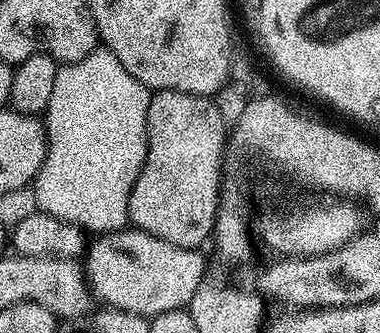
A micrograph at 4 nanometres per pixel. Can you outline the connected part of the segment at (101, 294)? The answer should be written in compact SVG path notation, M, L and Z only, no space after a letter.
M127 226L120 232L104 232L95 235L89 241L84 253L84 271L86 282L90 285L90 295L95 301L107 308L128 310L132 314L155 317L177 308L185 309L196 294L196 290L204 282L202 276L206 272L206 260L203 253L196 248L172 246L172 242L164 242L136 227Z

